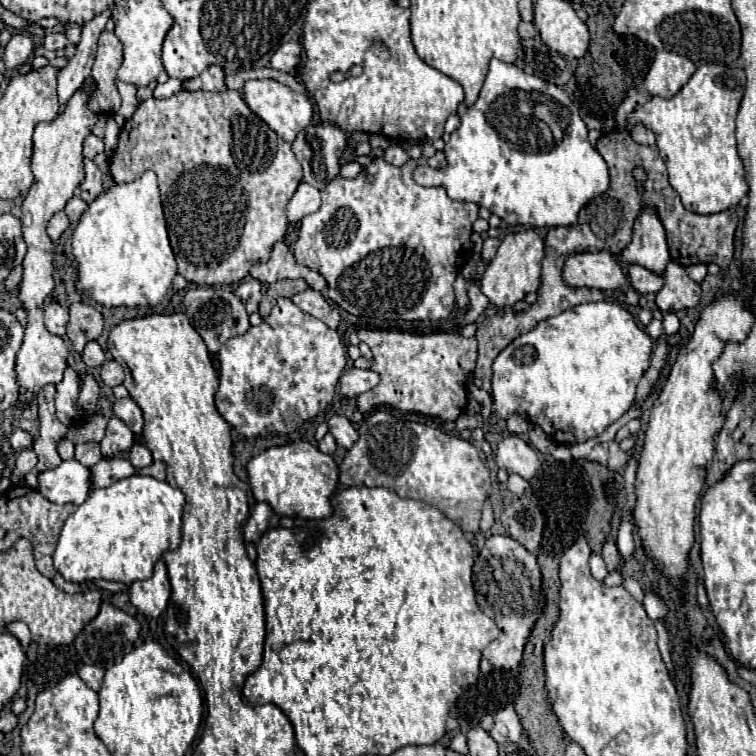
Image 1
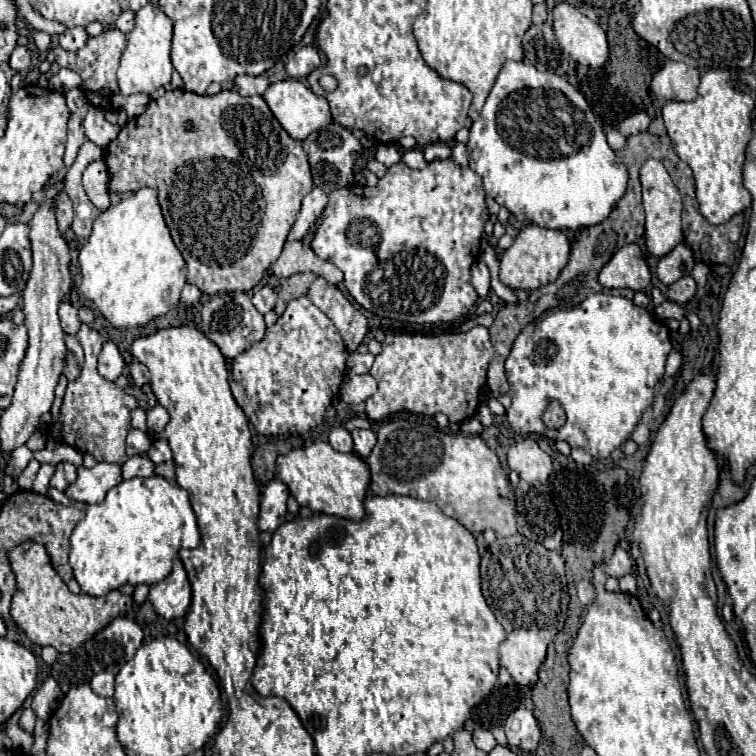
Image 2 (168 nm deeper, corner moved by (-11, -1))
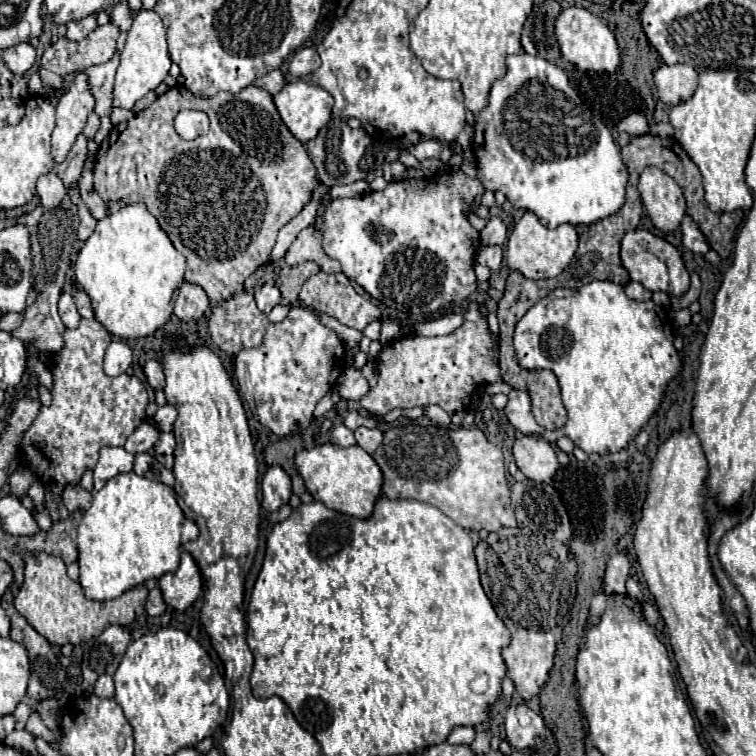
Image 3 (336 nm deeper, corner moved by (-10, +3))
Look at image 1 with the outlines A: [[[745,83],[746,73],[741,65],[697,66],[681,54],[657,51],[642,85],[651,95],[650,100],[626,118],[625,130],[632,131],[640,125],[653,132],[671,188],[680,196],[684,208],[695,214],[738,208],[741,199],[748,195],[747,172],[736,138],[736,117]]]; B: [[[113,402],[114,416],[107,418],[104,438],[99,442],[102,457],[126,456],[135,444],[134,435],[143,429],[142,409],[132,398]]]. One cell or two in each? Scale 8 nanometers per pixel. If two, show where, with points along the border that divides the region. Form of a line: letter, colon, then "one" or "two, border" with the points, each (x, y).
A: two, border (698, 66), (687, 81), (670, 97), (651, 96)
B: two, border (115, 414), (125, 425), (135, 434)

